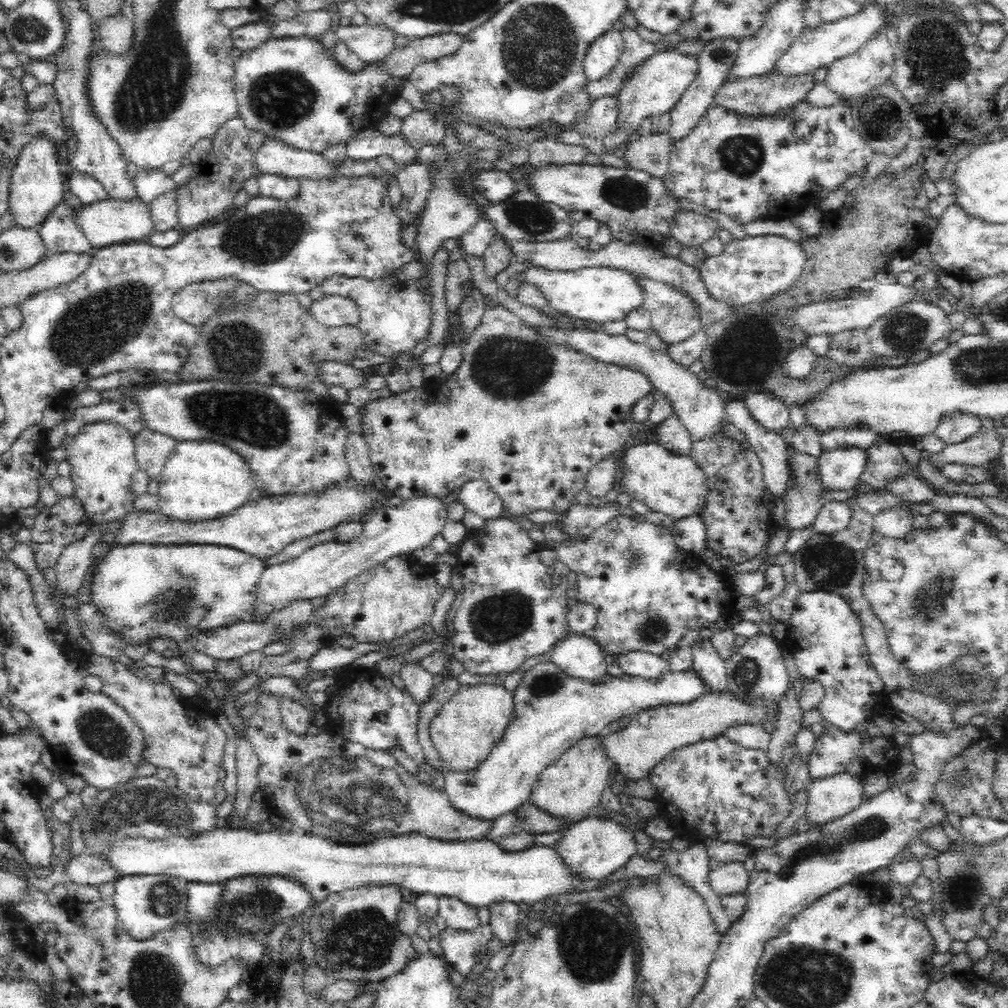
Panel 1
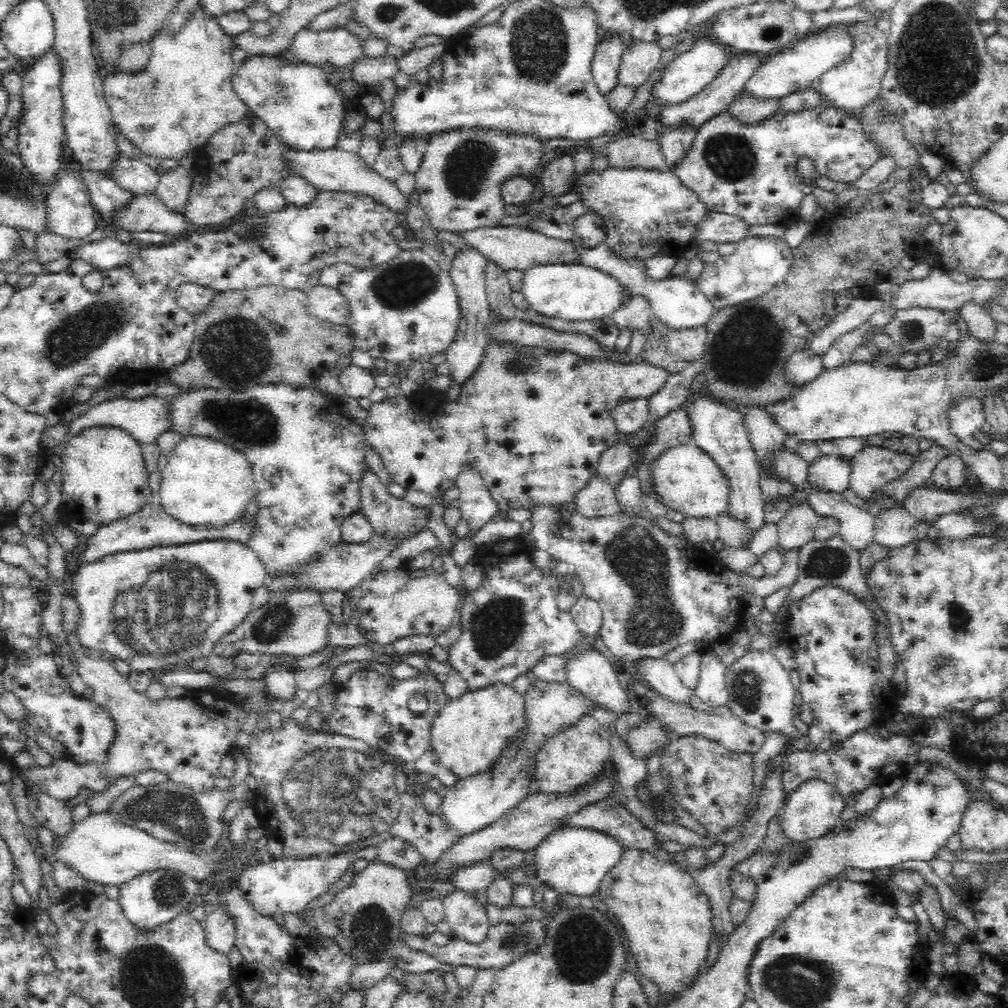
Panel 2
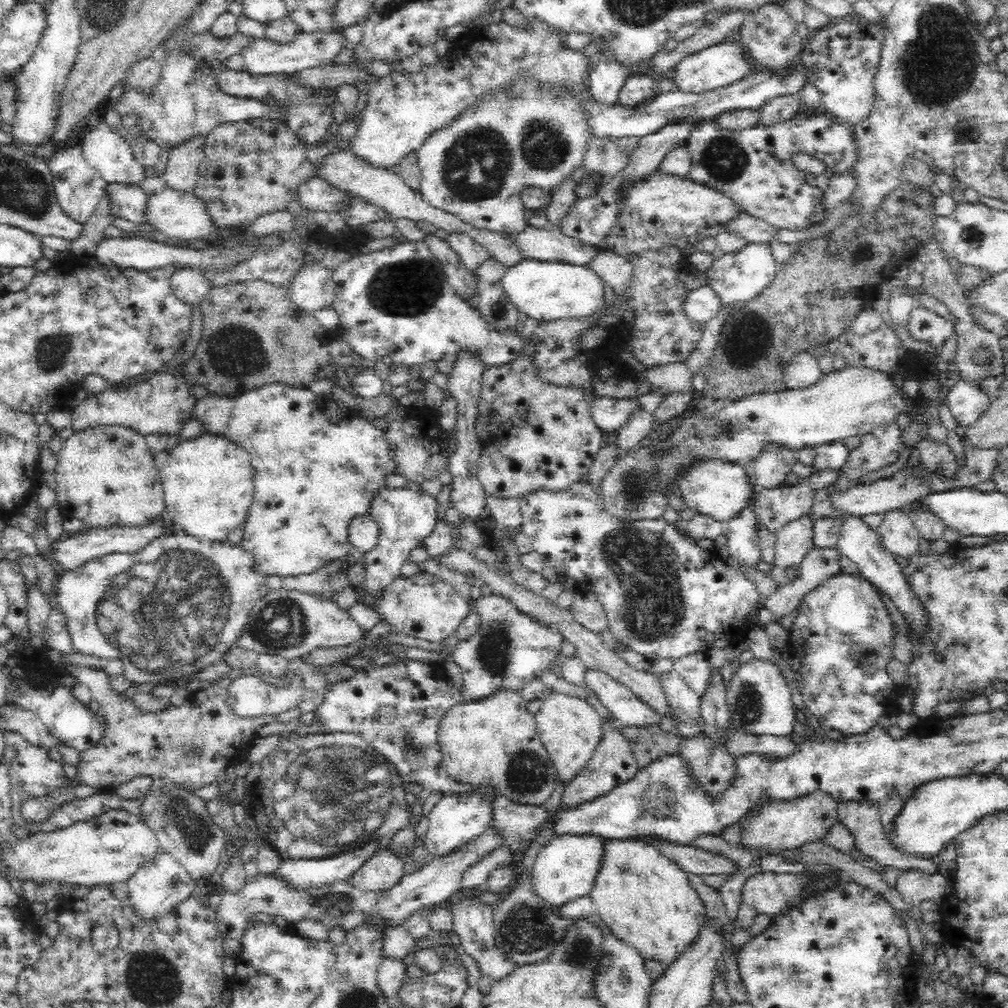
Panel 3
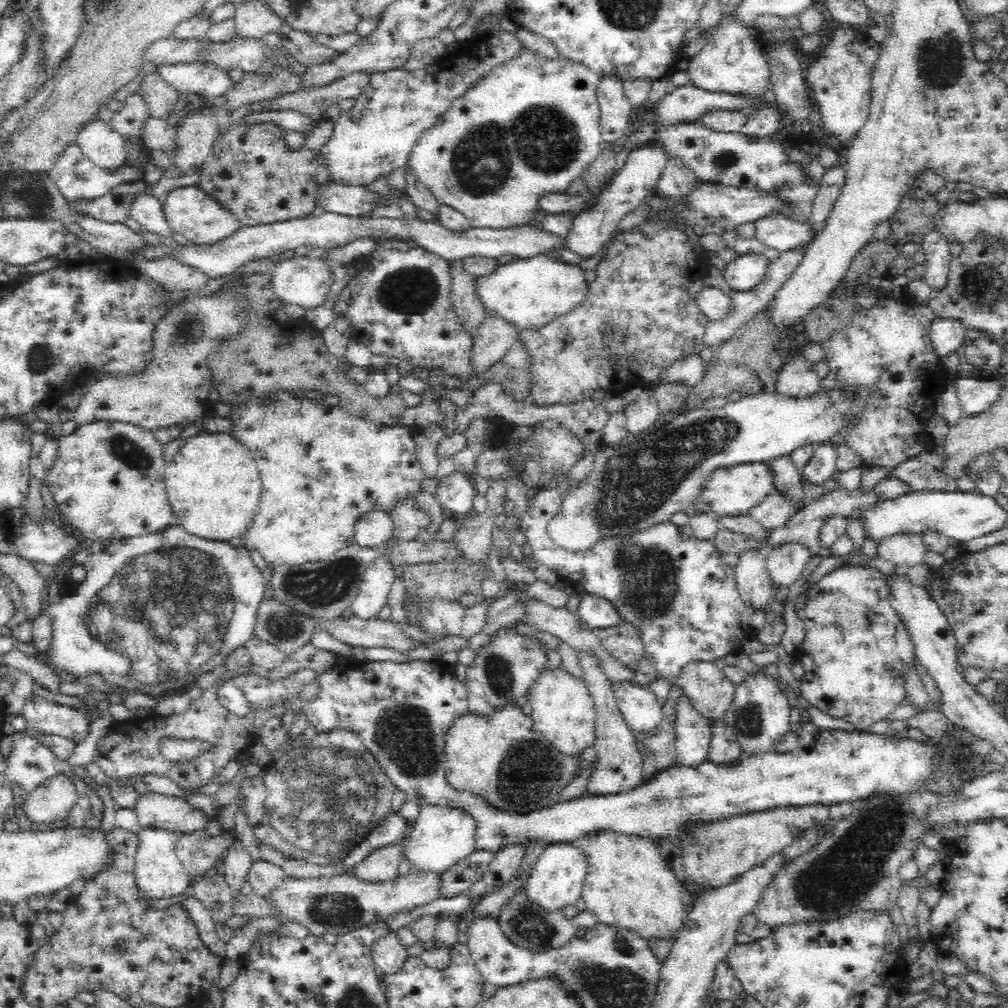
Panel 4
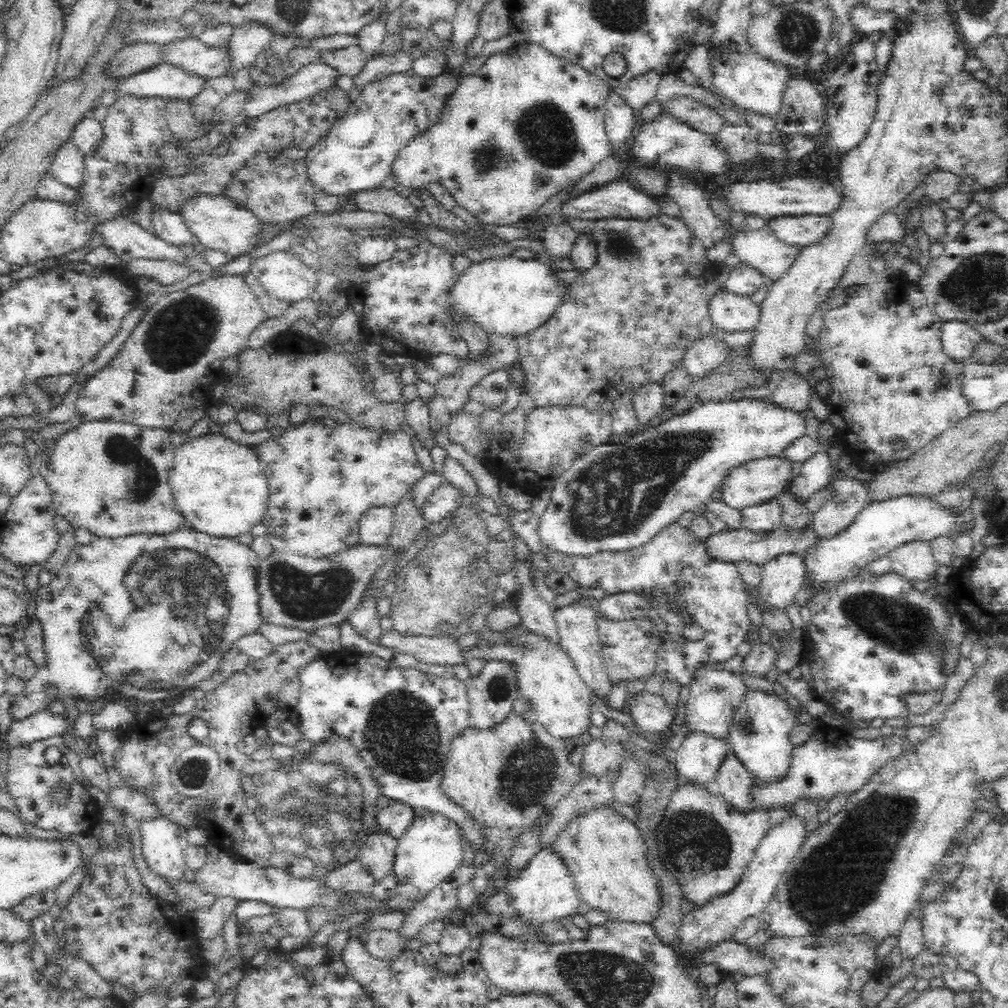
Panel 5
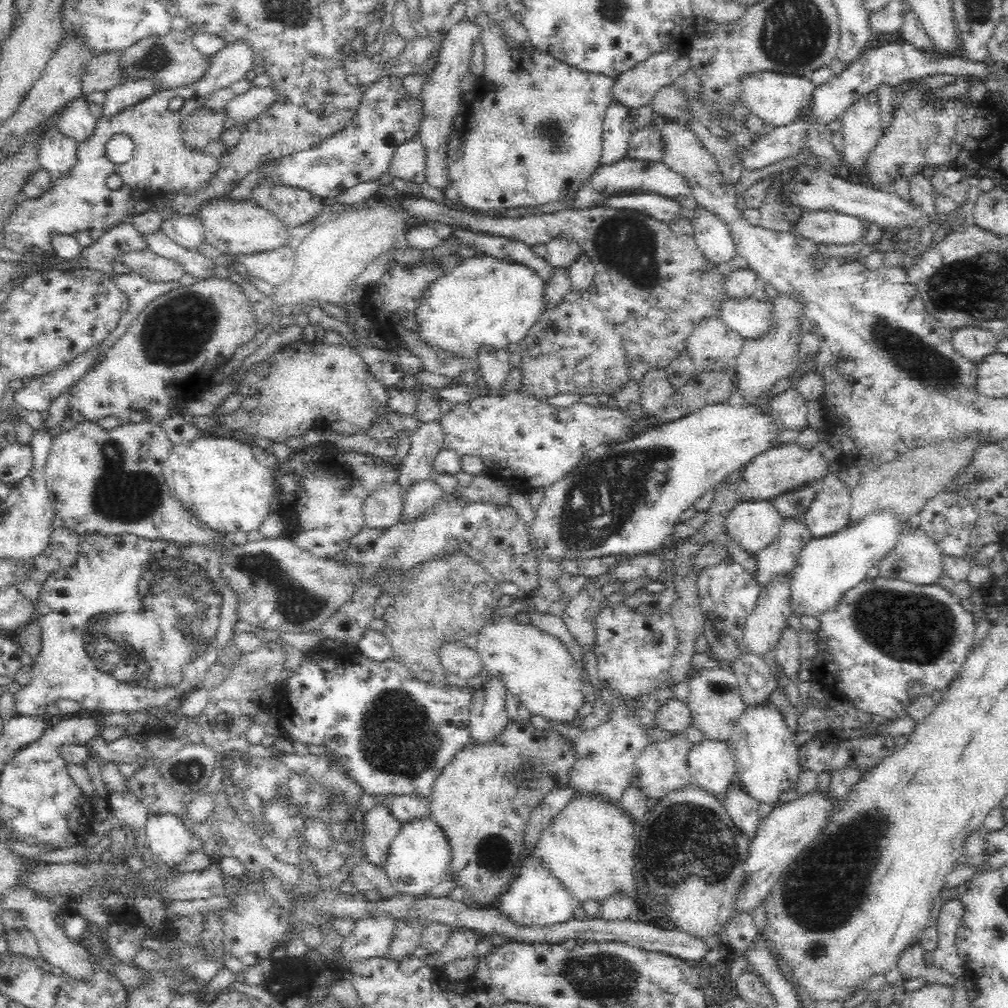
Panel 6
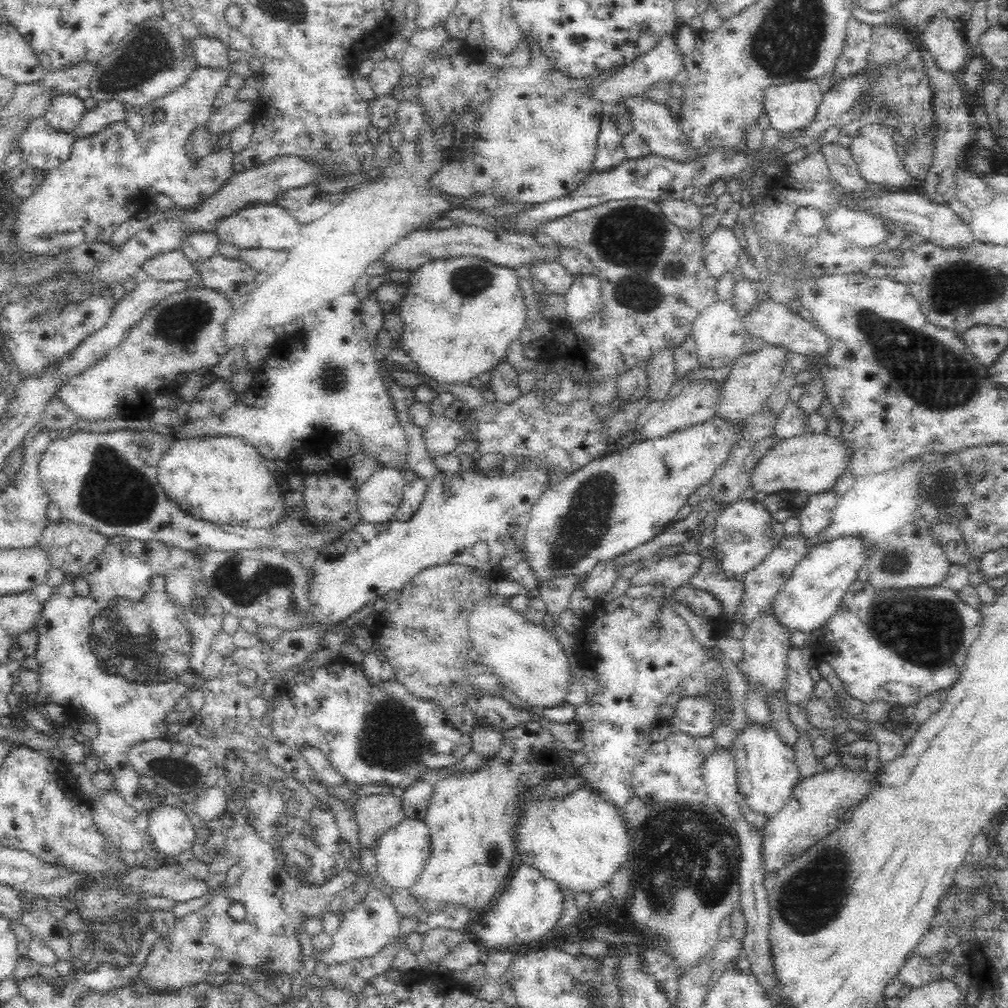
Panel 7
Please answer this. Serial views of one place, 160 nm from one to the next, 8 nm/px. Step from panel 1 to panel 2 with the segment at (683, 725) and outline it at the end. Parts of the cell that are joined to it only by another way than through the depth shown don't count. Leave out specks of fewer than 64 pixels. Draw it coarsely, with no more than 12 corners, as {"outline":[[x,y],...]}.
{"outline":[[646,714],[626,743],[636,757],[650,758],[667,742],[666,729]]}

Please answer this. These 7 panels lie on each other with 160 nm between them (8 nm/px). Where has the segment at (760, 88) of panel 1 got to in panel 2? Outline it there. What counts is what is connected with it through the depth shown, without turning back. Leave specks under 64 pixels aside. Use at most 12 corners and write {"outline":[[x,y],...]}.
{"outline":[[738,96],[726,112],[742,125],[763,122],[780,110],[778,98]]}

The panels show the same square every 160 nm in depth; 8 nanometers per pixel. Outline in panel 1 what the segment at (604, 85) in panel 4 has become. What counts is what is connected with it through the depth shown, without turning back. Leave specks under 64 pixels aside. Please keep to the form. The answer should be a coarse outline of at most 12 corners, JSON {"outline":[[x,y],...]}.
{"outline":[[621,30],[596,38],[584,61],[589,82],[604,78],[624,50]]}

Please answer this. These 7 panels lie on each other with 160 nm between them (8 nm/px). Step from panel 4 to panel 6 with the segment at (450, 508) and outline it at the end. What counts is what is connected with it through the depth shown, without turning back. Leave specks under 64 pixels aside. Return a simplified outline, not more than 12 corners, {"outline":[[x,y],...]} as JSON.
{"outline":[[431,481],[414,482],[403,494],[401,524],[419,518],[444,492]]}

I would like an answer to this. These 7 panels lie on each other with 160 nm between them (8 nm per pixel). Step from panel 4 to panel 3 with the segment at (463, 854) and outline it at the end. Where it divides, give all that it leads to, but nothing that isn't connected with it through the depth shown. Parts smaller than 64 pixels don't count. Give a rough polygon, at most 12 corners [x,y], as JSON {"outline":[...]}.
{"outline":[[489,788],[446,794],[428,814],[423,848],[460,850],[491,823]]}

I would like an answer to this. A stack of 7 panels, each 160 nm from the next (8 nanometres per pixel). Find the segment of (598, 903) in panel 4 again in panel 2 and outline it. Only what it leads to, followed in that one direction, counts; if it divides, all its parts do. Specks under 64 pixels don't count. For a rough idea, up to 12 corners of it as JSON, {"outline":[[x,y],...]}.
{"outline":[[624,848],[596,893],[661,995],[699,974],[711,904]]}

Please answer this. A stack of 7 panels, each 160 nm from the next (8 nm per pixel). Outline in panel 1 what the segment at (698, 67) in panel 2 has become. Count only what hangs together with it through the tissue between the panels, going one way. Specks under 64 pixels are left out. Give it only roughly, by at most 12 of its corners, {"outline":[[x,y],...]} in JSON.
{"outline":[[657,51],[622,84],[618,126],[600,162],[618,150],[644,118],[670,113],[698,76],[699,56]]}

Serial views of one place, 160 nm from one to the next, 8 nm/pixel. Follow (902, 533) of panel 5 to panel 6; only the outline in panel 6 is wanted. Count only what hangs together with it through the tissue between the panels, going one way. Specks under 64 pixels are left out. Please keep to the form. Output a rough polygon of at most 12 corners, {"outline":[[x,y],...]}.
{"outline":[[877,512],[808,542],[790,610],[818,618],[873,574],[904,526]]}

